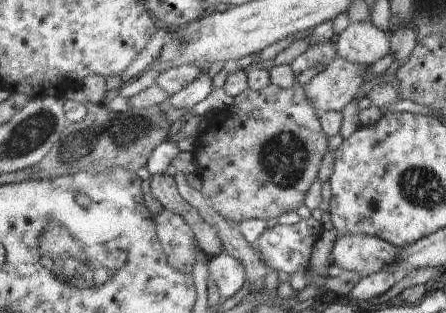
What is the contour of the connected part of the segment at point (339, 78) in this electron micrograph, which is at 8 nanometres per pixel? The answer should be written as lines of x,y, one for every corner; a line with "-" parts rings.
338,56
302,87
303,94
313,110
340,112
357,94
365,69

